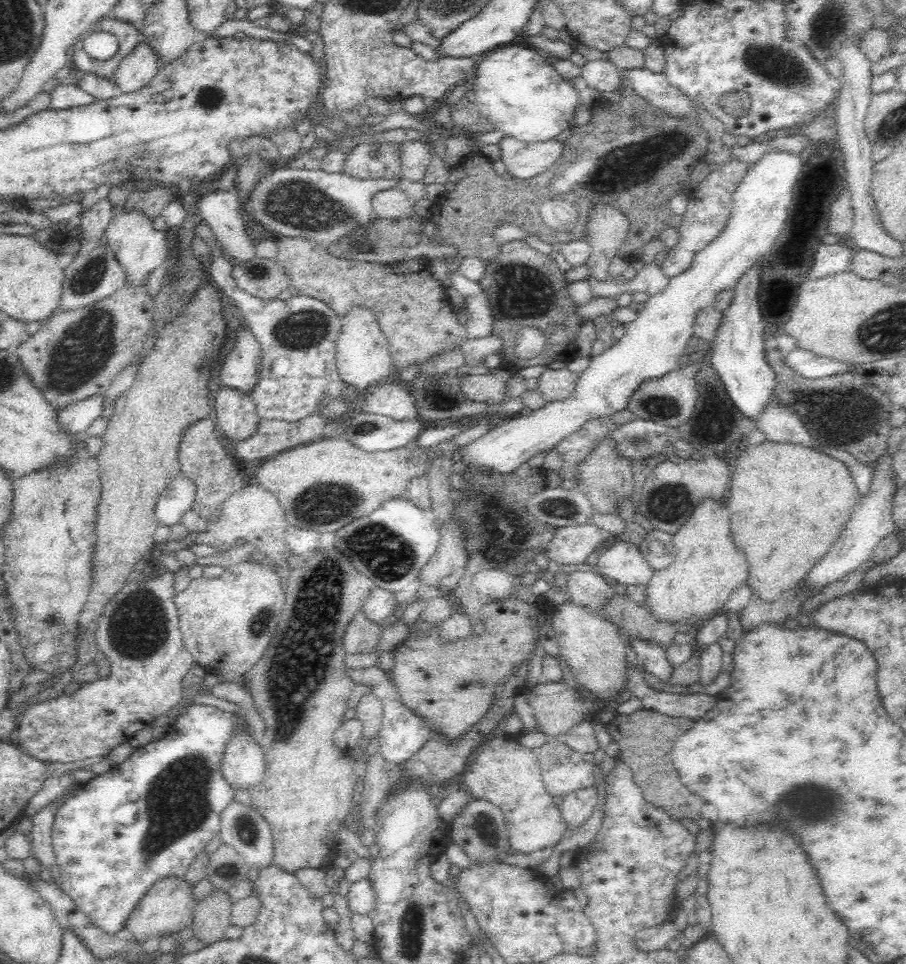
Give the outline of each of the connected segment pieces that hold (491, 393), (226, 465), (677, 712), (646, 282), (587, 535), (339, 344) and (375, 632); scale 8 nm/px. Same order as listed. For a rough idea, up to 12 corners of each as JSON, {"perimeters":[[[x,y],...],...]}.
{"perimeters":[[[510,371],[464,375],[458,383],[471,402],[496,405]],[[212,416],[184,429],[181,476],[195,485],[191,510],[214,518],[248,482]],[[629,664],[627,689],[653,710],[699,719],[717,696],[674,694],[650,689],[644,674]],[[655,262],[629,277],[624,299],[664,291],[670,279]],[[596,524],[560,527],[544,553],[560,565],[584,563],[610,535]],[[354,306],[336,340],[340,380],[364,396],[394,374],[373,312]],[[362,608],[348,622],[344,651],[372,652],[381,626],[370,621]]]}

